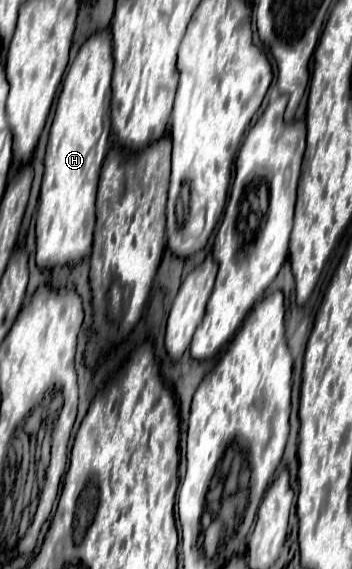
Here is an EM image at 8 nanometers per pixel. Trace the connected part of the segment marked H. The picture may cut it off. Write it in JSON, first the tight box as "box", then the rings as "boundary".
{"box":[36,30,112,268],"boundary":[[[98,30],[80,46],[62,82],[46,146],[46,170],[36,216],[36,264],[42,268],[76,264],[92,248],[96,184],[110,136],[112,66],[110,32]]]}

